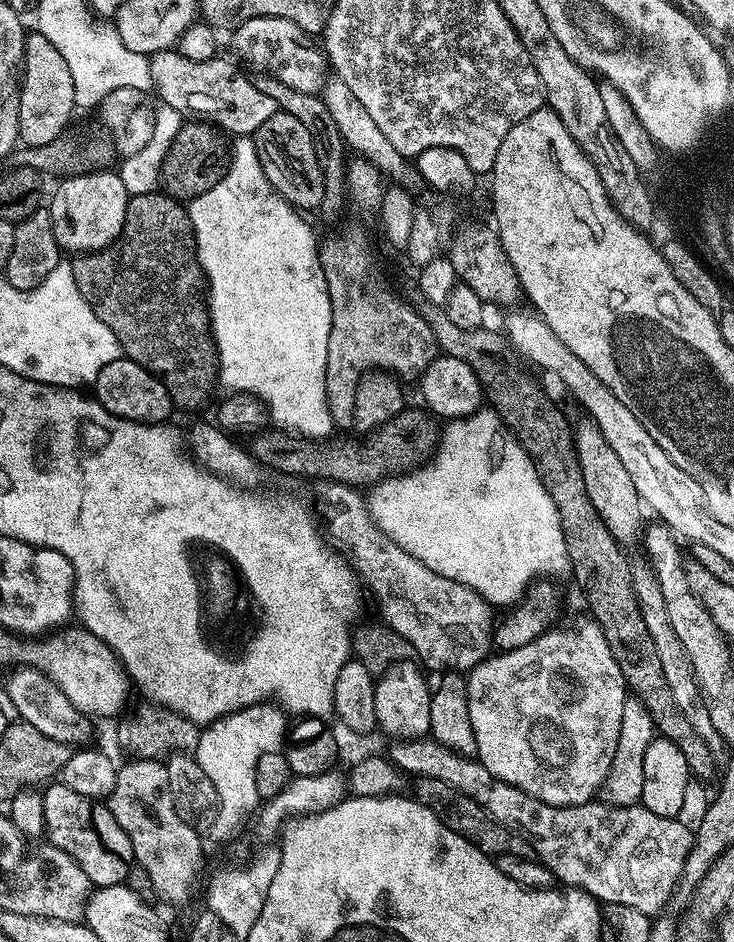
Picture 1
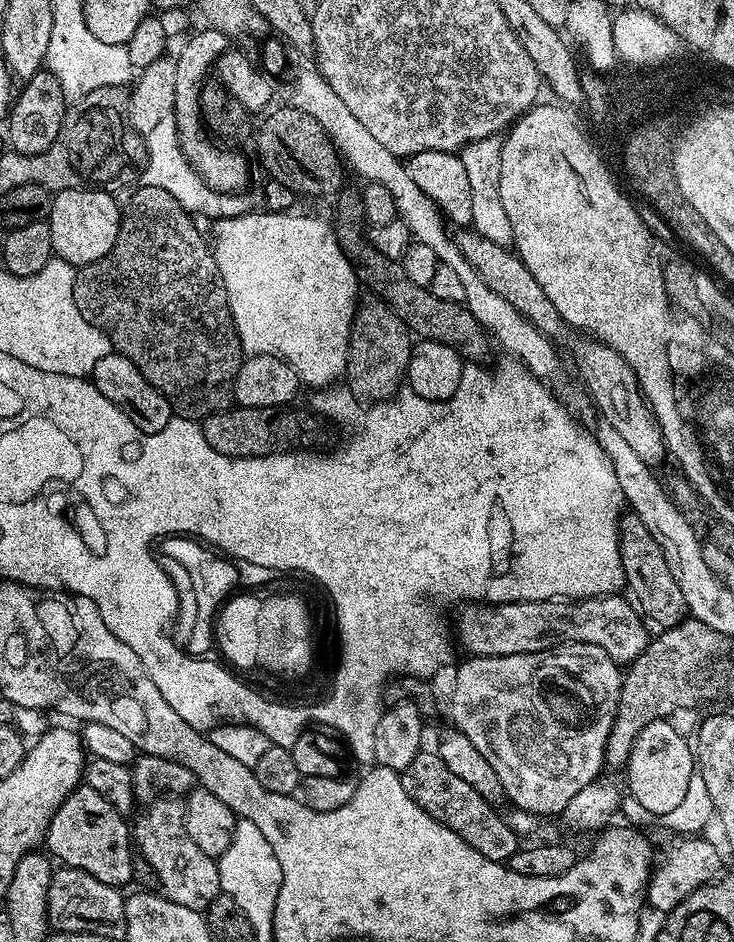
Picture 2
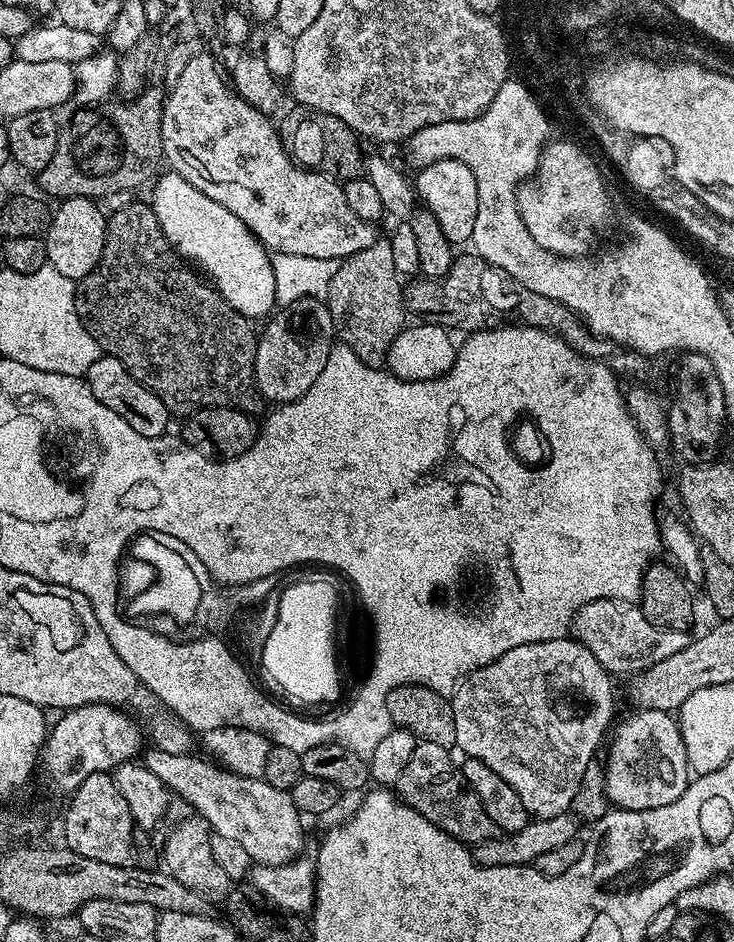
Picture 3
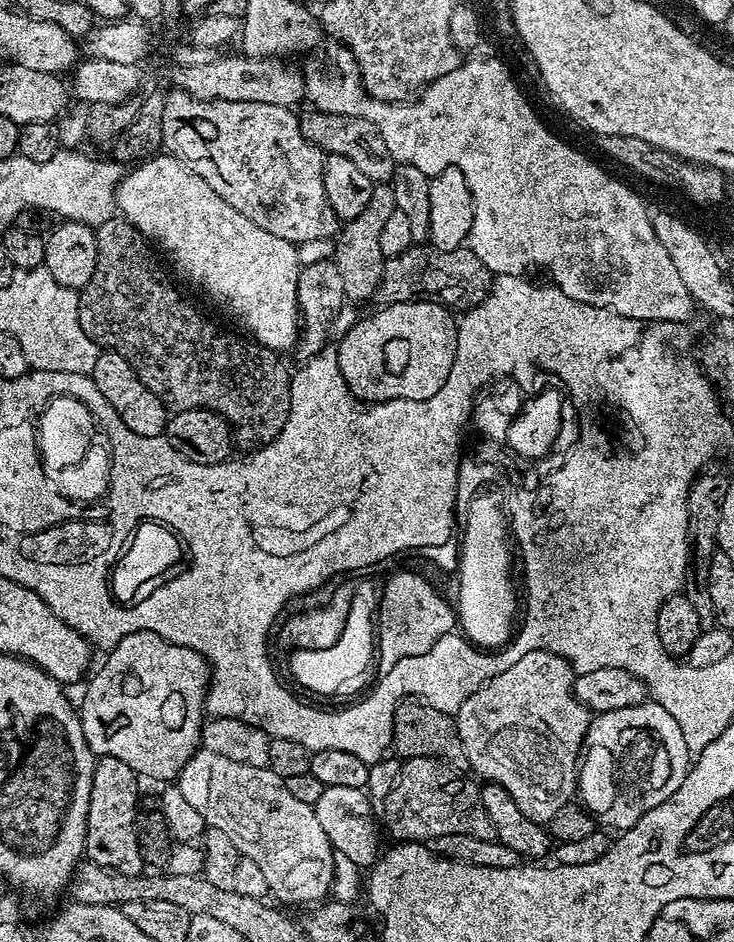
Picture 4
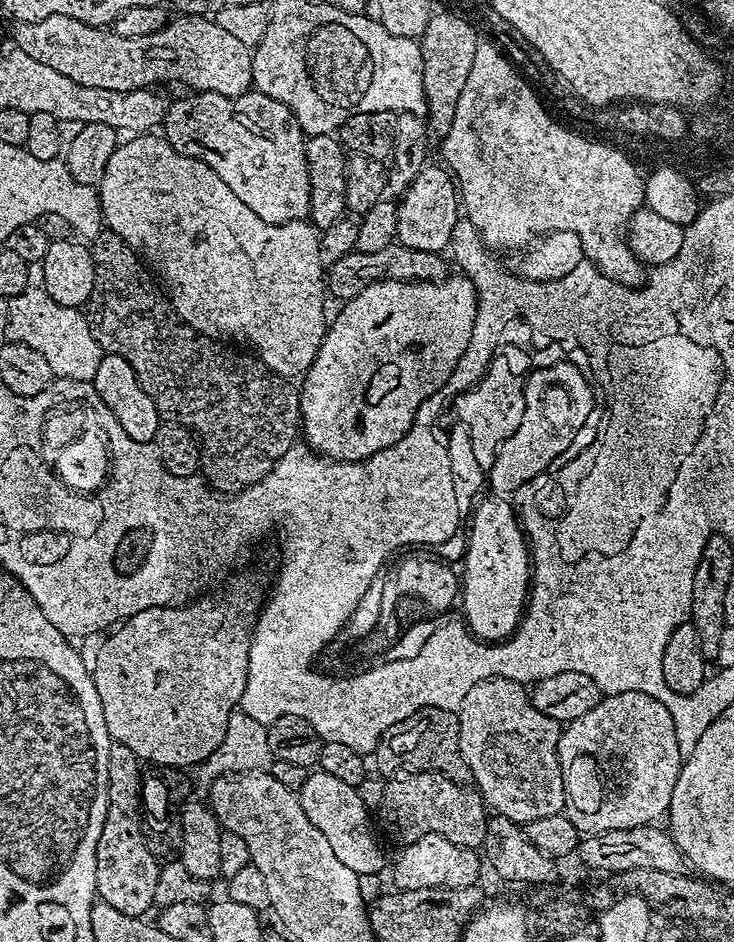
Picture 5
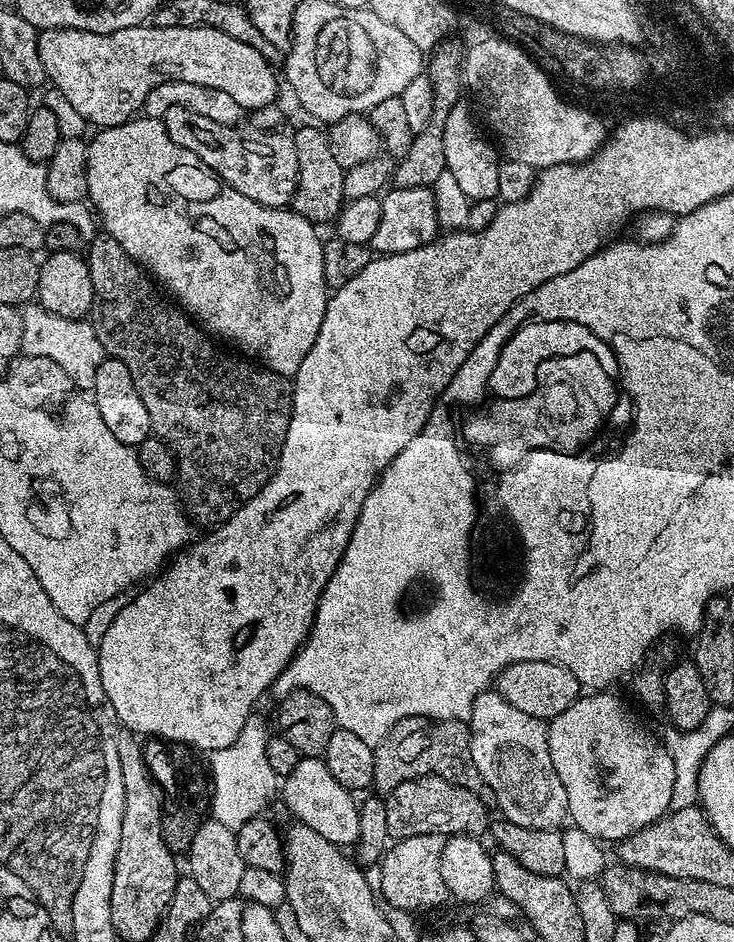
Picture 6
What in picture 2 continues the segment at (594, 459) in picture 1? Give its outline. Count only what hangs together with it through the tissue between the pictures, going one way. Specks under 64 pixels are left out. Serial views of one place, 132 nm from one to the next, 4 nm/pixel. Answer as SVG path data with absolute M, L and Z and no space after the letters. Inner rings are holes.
M631 510L625 511L620 518L620 558L627 591L633 592L637 609L649 623L656 623L661 629L672 628L687 617L685 598L677 580L670 574L661 546L646 530L638 514Z

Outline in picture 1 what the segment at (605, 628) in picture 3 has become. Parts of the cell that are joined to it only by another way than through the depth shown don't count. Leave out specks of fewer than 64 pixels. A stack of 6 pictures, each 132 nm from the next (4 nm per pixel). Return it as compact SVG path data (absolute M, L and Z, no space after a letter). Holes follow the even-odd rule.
M333 483L323 488L324 502L330 508L328 530L335 542L349 552L353 571L378 602L381 614L379 617L383 623L387 624L395 635L410 642L413 655L427 671L452 669L464 674L481 664L494 648L493 605L481 598L474 589L430 570L413 555L407 555L389 536L382 534L372 521L365 497L362 494L360 496L357 489Z

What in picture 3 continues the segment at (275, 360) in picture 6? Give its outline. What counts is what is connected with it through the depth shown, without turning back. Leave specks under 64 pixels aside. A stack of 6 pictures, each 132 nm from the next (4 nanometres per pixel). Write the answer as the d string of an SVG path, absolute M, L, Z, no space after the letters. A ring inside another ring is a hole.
M165 171L155 184L150 203L173 248L211 281L234 310L249 318L267 317L271 308L277 307L276 283L272 256L260 239L237 216L230 214L226 206L218 206L214 198L206 198L202 190L186 182L177 172Z

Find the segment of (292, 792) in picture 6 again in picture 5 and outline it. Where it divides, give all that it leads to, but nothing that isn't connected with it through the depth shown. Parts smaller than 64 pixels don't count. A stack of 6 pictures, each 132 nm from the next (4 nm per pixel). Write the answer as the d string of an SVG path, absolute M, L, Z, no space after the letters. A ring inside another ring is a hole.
M314 770L298 795L306 816L323 832L334 854L357 876L367 878L385 869L384 854L370 822L371 813L362 802L359 789L346 786L333 775Z

